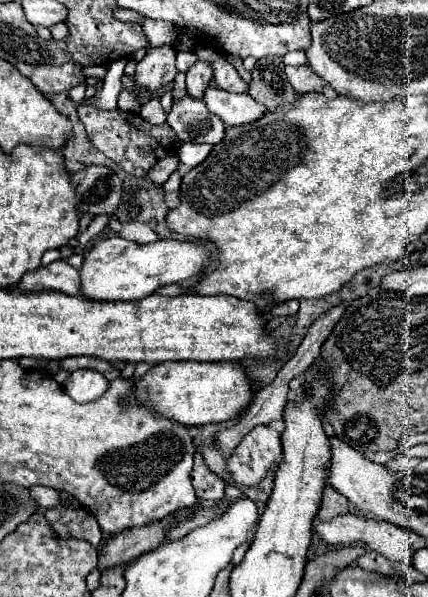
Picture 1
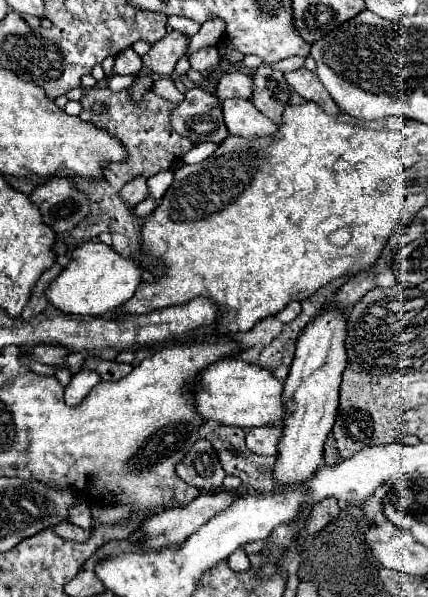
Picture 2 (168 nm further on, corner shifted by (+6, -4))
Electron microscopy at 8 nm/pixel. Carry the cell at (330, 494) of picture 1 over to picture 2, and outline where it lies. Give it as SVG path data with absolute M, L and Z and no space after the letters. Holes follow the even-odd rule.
M325 498L325 502L317 502L309 514L309 520L307 520L307 528L305 532L307 534L315 534L319 530L323 530L333 518L339 516L339 504L335 498Z

